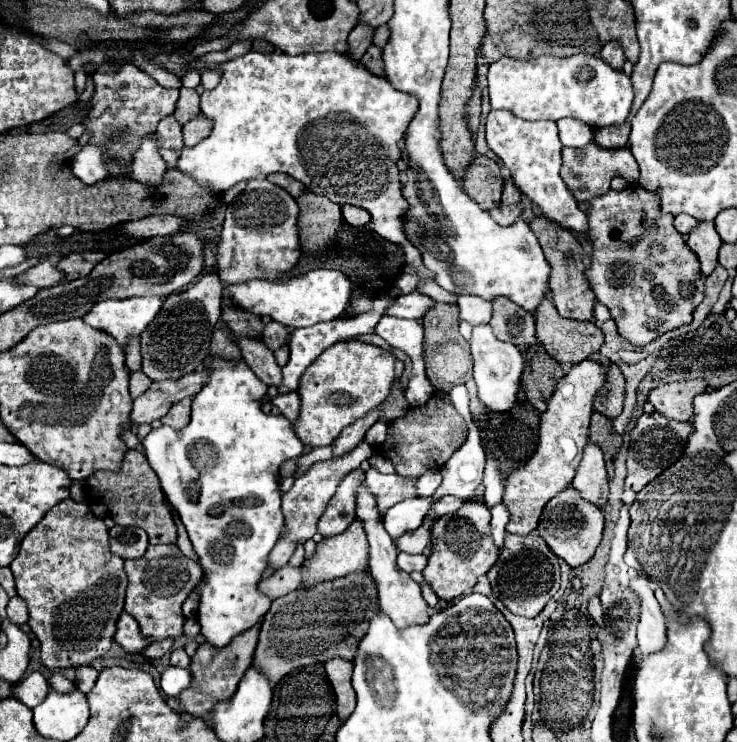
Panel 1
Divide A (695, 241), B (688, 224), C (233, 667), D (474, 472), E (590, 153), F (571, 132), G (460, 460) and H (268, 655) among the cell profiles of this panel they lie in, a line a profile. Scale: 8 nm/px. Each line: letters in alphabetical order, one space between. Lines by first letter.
A
B
C
D G
E
F
H

